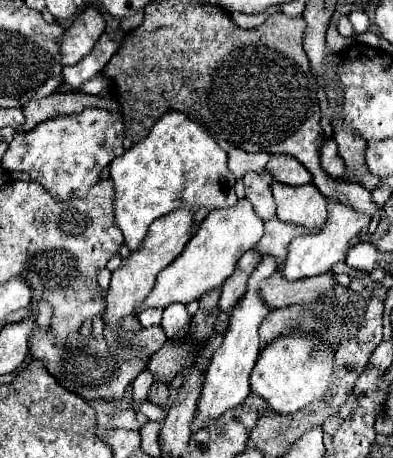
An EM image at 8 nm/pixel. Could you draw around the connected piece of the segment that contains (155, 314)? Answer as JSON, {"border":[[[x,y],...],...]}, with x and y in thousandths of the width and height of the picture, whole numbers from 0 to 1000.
{"border":[[[372,675],[361,679],[361,688],[351,688],[351,701],[361,714],[407,710],[407,697],[412,697],[412,675]]]}

